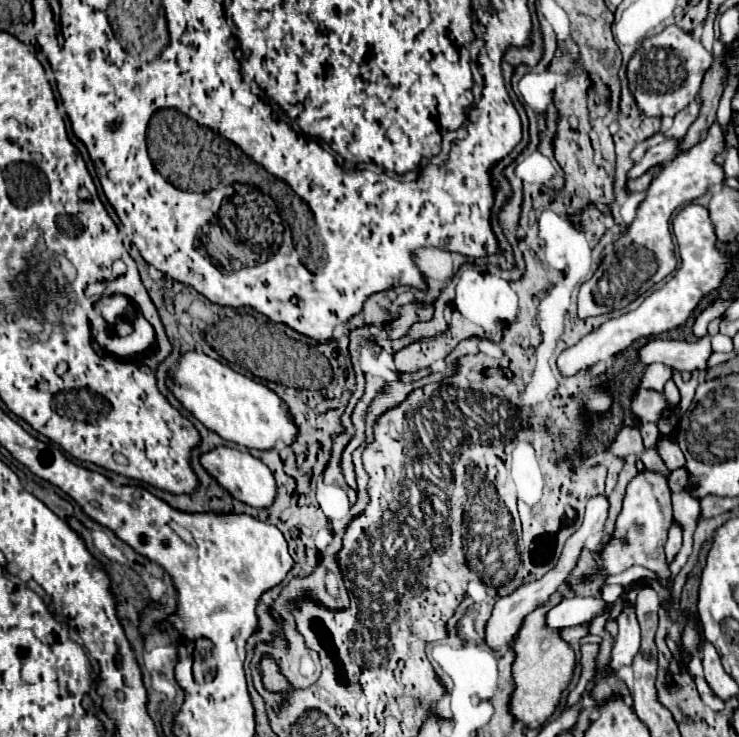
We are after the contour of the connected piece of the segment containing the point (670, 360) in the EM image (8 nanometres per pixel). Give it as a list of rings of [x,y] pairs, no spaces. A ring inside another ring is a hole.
[[[700,338],[696,342],[678,342],[678,340],[650,340],[640,350],[640,360],[644,364],[666,364],[680,372],[708,370],[708,358],[712,354],[710,338]]]

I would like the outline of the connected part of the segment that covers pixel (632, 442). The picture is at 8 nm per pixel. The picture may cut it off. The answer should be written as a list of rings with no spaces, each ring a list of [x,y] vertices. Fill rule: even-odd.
[[[624,426],[620,430],[620,434],[616,436],[616,440],[612,442],[612,450],[614,450],[614,456],[618,456],[618,458],[640,456],[642,450],[644,450],[642,436],[640,436],[640,428]]]

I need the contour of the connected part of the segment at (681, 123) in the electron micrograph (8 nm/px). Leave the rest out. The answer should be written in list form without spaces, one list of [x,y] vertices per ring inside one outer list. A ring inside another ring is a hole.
[[[698,98],[698,100],[694,100],[692,104],[688,104],[688,108],[680,110],[680,112],[676,114],[676,118],[674,118],[672,128],[666,130],[664,134],[666,134],[666,136],[684,136],[686,130],[690,128],[690,124],[698,118],[698,114],[700,114],[700,106],[702,106],[702,100]]]

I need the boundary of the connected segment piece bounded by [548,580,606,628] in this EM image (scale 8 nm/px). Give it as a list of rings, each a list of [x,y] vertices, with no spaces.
[[[565,580],[558,587],[558,591],[564,594],[564,600],[554,606],[548,612],[548,626],[550,628],[568,628],[568,626],[578,626],[578,624],[588,624],[598,616],[604,616],[606,612],[606,602],[602,598],[580,598],[573,590],[566,590]]]

